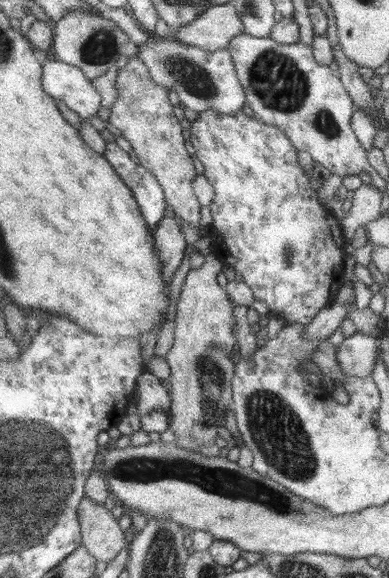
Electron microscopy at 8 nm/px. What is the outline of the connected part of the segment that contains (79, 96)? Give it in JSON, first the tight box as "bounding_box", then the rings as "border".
{"bounding_box":[42,57,102,120],"border":[[[51,57],[43,64],[42,86],[48,95],[62,100],[82,119],[88,120],[98,114],[102,97],[77,66]]]}

